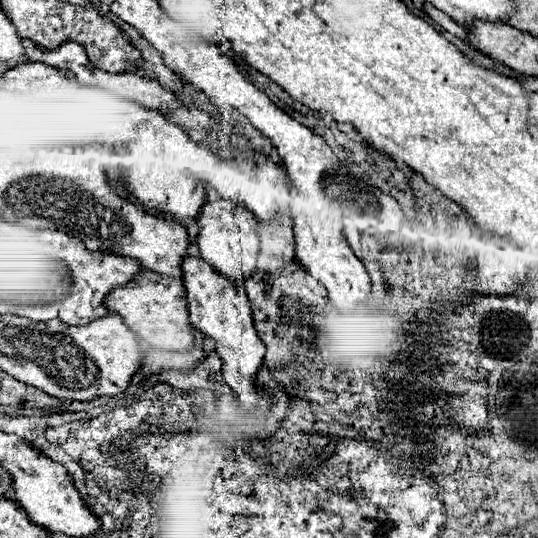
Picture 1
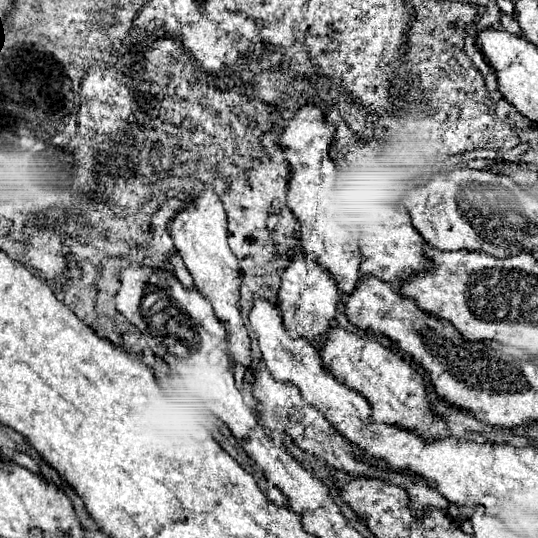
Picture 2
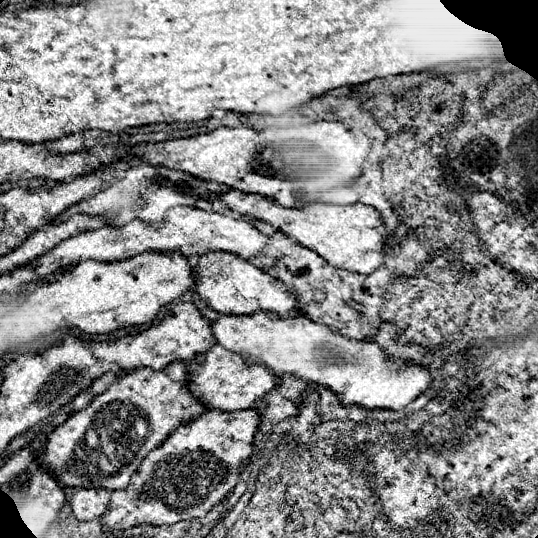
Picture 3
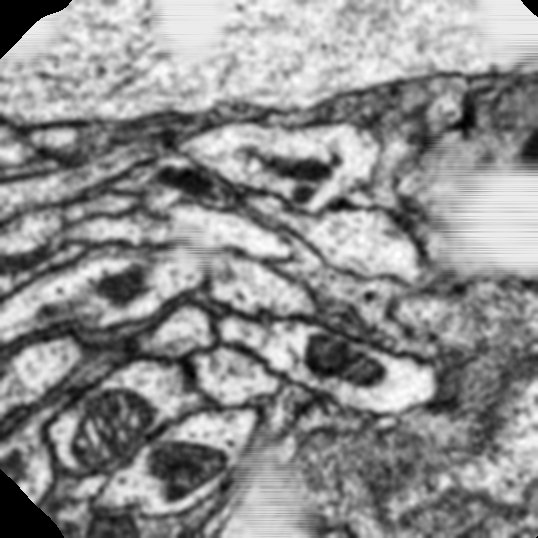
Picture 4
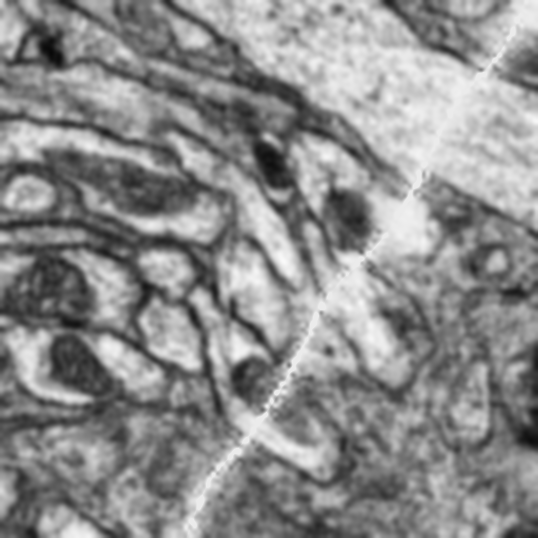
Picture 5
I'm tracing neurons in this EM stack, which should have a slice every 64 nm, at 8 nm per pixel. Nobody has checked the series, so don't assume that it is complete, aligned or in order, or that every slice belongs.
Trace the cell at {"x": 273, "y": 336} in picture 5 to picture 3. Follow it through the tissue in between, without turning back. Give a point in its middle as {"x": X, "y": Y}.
{"x": 229, "y": 284}

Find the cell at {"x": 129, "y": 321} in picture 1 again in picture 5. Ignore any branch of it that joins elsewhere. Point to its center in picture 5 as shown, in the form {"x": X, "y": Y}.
{"x": 169, "y": 331}

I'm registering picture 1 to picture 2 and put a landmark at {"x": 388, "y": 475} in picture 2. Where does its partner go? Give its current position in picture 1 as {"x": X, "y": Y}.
{"x": 111, "y": 82}

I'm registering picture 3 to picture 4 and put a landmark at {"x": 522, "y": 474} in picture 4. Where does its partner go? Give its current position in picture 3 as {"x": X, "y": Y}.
{"x": 533, "y": 460}

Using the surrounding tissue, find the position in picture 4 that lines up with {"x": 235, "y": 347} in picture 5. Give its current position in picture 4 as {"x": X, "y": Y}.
{"x": 293, "y": 343}

